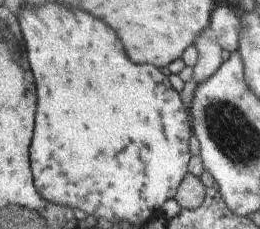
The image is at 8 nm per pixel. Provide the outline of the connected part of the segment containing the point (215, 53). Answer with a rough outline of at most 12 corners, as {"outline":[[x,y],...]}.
{"outline":[[201,32],[193,77],[207,81],[223,65],[219,42]]}

